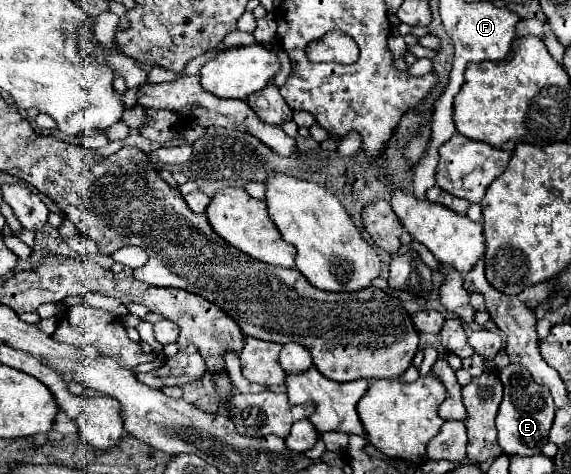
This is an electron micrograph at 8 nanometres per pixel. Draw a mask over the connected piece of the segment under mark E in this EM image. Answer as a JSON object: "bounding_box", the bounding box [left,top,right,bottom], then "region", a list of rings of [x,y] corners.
{"bounding_box":[496,364,554,456],"region":[[[508,364],[498,372],[498,378],[504,384],[504,400],[500,404],[500,412],[496,416],[498,428],[498,444],[506,454],[532,456],[542,450],[548,442],[548,430],[554,422],[554,398],[552,392],[534,382],[534,378],[524,370],[524,366]]]}

